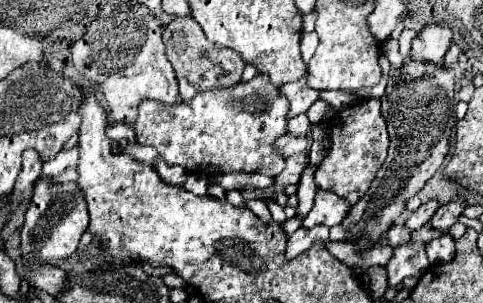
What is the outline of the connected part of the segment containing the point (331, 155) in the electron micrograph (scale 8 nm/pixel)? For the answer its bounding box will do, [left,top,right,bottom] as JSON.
[315,99,389,205]

